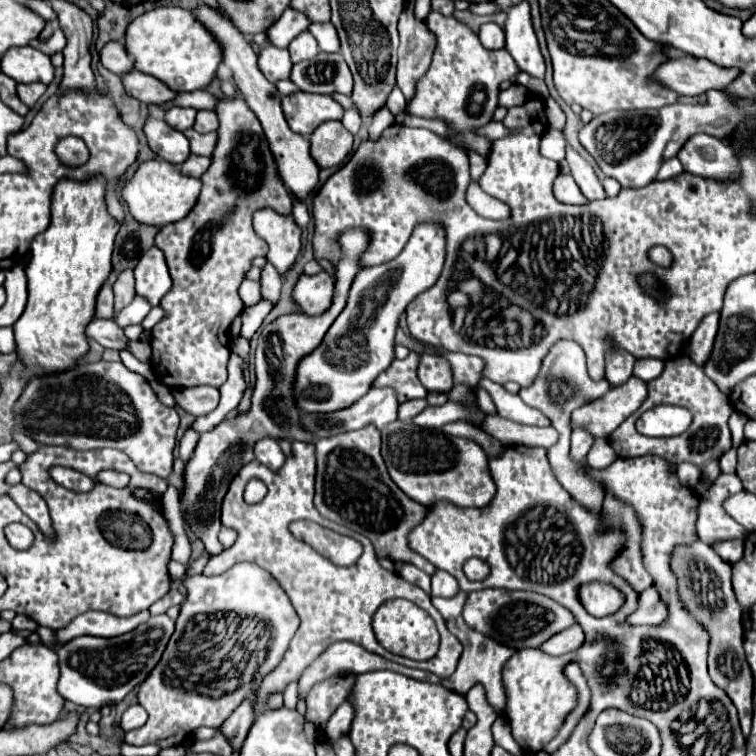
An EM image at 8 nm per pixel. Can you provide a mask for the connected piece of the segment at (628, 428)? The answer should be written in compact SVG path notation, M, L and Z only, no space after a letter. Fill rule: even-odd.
M678 355L678 359L668 359L662 375L658 379L652 379L648 383L648 397L642 403L638 411L634 411L610 437L612 449L618 453L618 457L642 457L642 455L656 455L666 459L672 465L678 463L692 463L700 469L700 481L694 487L696 495L702 495L708 491L708 487L714 483L714 479L720 475L718 459L732 447L730 443L730 429L728 429L728 417L732 415L732 403L728 395L724 395L706 375L704 371L690 361L686 355ZM656 405L680 405L692 413L692 423L688 431L684 431L678 437L646 437L640 435L634 429L636 419L656 407Z

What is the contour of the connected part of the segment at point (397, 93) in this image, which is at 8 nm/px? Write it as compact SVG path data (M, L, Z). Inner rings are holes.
M395 86L388 96L386 106L390 109L391 113L396 116L406 109L406 100L401 90Z

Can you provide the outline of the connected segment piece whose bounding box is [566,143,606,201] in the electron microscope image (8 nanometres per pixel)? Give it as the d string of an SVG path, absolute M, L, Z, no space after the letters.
M570 143L566 145L566 161L568 161L568 165L570 165L570 173L572 173L574 181L576 181L576 185L580 187L580 191L582 191L582 195L584 195L586 199L592 201L592 199L604 199L604 197L606 197L606 191L604 191L600 179L596 177L592 165L590 165L586 159L582 159L582 157L570 147Z

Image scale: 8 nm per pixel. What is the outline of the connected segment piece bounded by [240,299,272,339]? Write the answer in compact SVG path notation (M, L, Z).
M260 299L256 305L248 307L248 309L244 311L244 315L242 315L240 335L242 335L244 339L250 339L250 337L258 331L260 323L262 323L264 317L270 313L270 309L272 309L272 303L270 303L268 299Z

